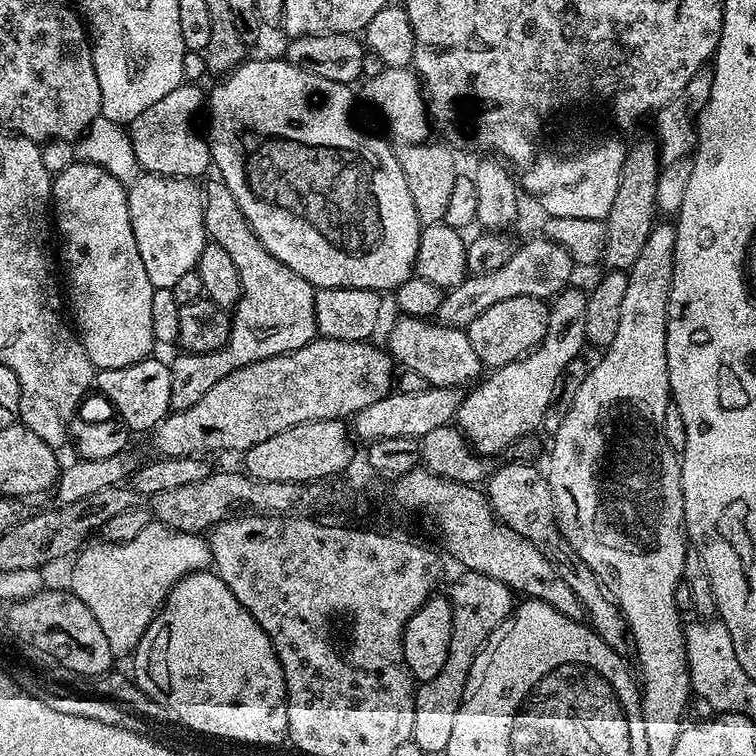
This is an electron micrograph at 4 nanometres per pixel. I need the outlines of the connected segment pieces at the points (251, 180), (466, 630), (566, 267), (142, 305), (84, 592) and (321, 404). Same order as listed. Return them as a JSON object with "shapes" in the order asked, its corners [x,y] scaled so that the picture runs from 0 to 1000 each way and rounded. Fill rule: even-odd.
{"shapes":[[[[378,77],[370,79],[333,79],[324,78],[310,94],[303,95],[295,102],[294,108],[286,108],[280,122],[272,127],[272,153],[275,148],[275,175],[272,169],[272,184],[275,187],[275,201],[280,206],[280,216],[290,237],[296,239],[296,245],[304,251],[304,257],[310,257],[310,267],[315,272],[315,278],[320,278],[320,283],[325,288],[325,294],[336,304],[336,310],[347,320],[347,325],[352,325],[352,331],[357,331],[357,336],[362,336],[362,341],[368,341],[368,347],[373,347],[378,352],[384,352],[384,357],[389,357],[389,362],[399,362],[399,368],[405,368],[405,373],[410,373],[413,380],[421,381],[492,381],[497,386],[508,389],[515,384],[521,384],[526,378],[532,378],[532,373],[537,373],[548,364],[550,352],[550,337],[553,336],[553,325],[556,324],[556,303],[558,300],[553,283],[548,278],[548,262],[542,262],[542,251],[537,246],[537,230],[532,230],[532,220],[526,220],[526,209],[521,200],[520,192],[512,184],[501,185],[497,180],[485,180],[476,169],[466,165],[466,153],[460,147],[466,143],[466,120],[467,118],[459,111],[448,111],[437,103],[421,103],[421,98],[410,98],[405,93],[399,93],[394,87],[389,87]]],[[[615,755],[614,762],[603,767],[598,778],[595,792],[598,795],[598,832],[595,833],[595,865],[590,865],[590,881],[579,886],[579,897],[560,901],[550,911],[550,927],[548,929],[548,966],[545,979],[563,997],[585,997],[590,987],[595,987],[595,970],[601,966],[601,950],[606,950],[608,931],[614,927],[614,915],[619,911],[622,886],[630,874],[630,866],[640,858],[640,852],[664,828],[667,820],[673,819],[680,808],[680,784],[664,770],[648,765],[643,759]]],[[[713,315],[714,317],[698,317],[693,324],[684,327],[677,340],[659,357],[642,360],[634,364],[618,364],[606,378],[591,382],[585,394],[585,405],[579,405],[575,422],[591,434],[611,434],[618,437],[622,426],[627,426],[638,413],[643,413],[648,405],[664,399],[669,394],[696,390],[731,396],[737,388],[753,380],[759,358],[759,351],[754,336],[743,325],[738,325],[730,317]]],[[[99,214],[71,233],[67,274],[71,276],[73,306],[75,302],[81,315],[85,316],[85,354],[90,358],[87,397],[93,403],[93,418],[95,407],[97,419],[94,418],[94,422],[98,425],[99,438],[104,443],[106,454],[111,456],[123,488],[160,487],[161,484],[172,484],[184,476],[197,475],[202,470],[201,460],[204,462],[201,433],[198,431],[198,394],[201,393],[202,378],[198,368],[193,368],[193,352],[188,352],[188,336],[183,336],[183,320],[177,320],[177,304],[172,299],[172,278],[169,276],[169,249],[159,243],[148,230],[140,230],[128,217]]],[[[205,688],[172,717],[118,718],[97,742],[91,782],[118,802],[151,870],[171,869],[185,852],[197,823],[212,807],[224,780],[241,763],[271,755],[280,746],[275,716],[263,705],[230,702]]],[[[419,447],[388,466],[311,487],[294,500],[294,505],[278,511],[278,516],[251,537],[251,542],[224,544],[217,557],[201,567],[201,587],[212,597],[208,599],[213,604],[275,601],[270,598],[321,601],[331,590],[352,585],[352,579],[362,579],[362,574],[373,574],[373,569],[384,569],[384,563],[394,563],[399,558],[470,552],[472,545],[484,542],[484,537],[495,537],[495,532],[515,524],[521,513],[521,478],[507,459],[496,460],[495,456],[480,450],[452,452]]]]}

